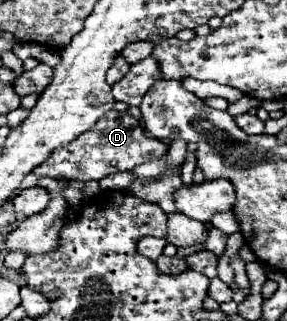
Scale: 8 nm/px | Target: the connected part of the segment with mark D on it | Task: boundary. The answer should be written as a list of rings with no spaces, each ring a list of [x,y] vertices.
[[[109,111],[97,121],[93,129],[81,133],[69,145],[55,149],[47,161],[43,161],[37,169],[33,169],[33,173],[41,177],[43,175],[65,177],[73,181],[91,181],[91,179],[99,181],[107,175],[131,171],[137,165],[159,159],[165,155],[165,151],[167,151],[167,143],[149,137],[141,127],[141,123],[133,119],[127,111]]]

